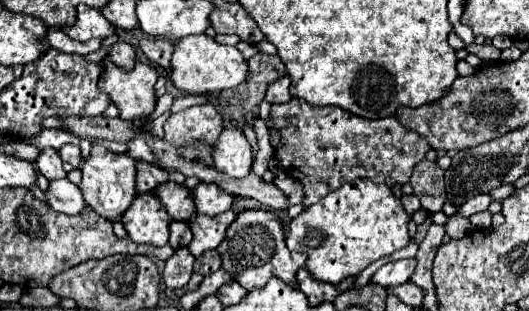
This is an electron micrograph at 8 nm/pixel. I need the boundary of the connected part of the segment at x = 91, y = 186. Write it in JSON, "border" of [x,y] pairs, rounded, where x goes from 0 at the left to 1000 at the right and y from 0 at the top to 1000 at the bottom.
{"border":[[[176,466],[168,505],[157,524],[157,576],[149,588],[164,659],[198,704],[225,704],[255,640],[255,531],[259,518],[244,498],[225,498],[195,466]]]}

